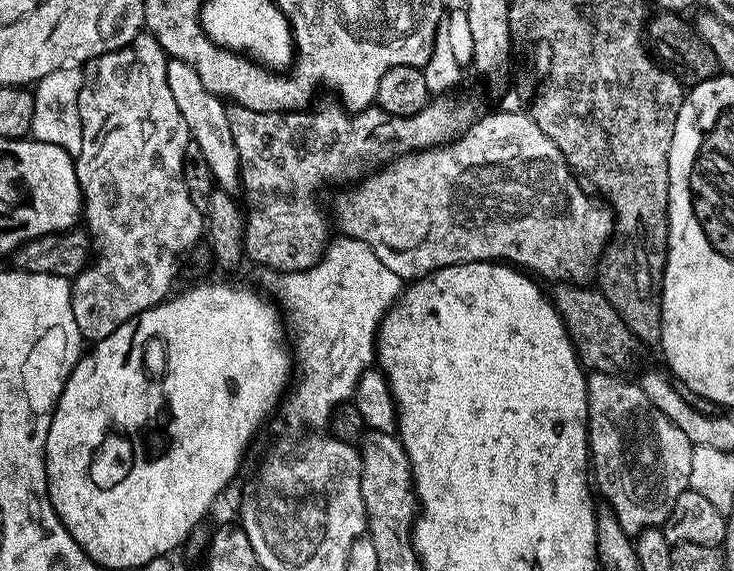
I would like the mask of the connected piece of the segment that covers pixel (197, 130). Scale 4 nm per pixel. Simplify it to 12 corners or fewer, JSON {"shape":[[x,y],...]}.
{"shape":[[169,59],[166,82],[215,187],[235,193],[240,163],[225,101]]}

